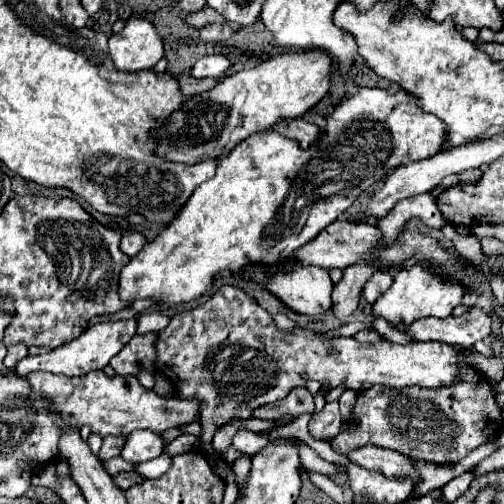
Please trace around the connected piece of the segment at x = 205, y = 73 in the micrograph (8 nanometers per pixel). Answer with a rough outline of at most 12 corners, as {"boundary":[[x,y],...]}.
{"boundary":[[205,55],[193,67],[195,79],[221,77],[231,67],[223,55]]}

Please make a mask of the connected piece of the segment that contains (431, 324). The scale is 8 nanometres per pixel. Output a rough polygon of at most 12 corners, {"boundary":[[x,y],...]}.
{"boundary":[[479,307],[461,317],[415,321],[405,333],[417,341],[473,347],[491,335]]}

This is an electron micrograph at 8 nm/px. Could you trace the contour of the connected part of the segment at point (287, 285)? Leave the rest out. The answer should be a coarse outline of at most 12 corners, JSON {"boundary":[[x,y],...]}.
{"boundary":[[295,265],[263,285],[301,315],[331,309],[331,277]]}

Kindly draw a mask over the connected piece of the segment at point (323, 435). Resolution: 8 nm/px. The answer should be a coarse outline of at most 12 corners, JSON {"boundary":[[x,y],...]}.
{"boundary":[[331,401],[311,417],[309,433],[327,439],[339,433],[339,403]]}

